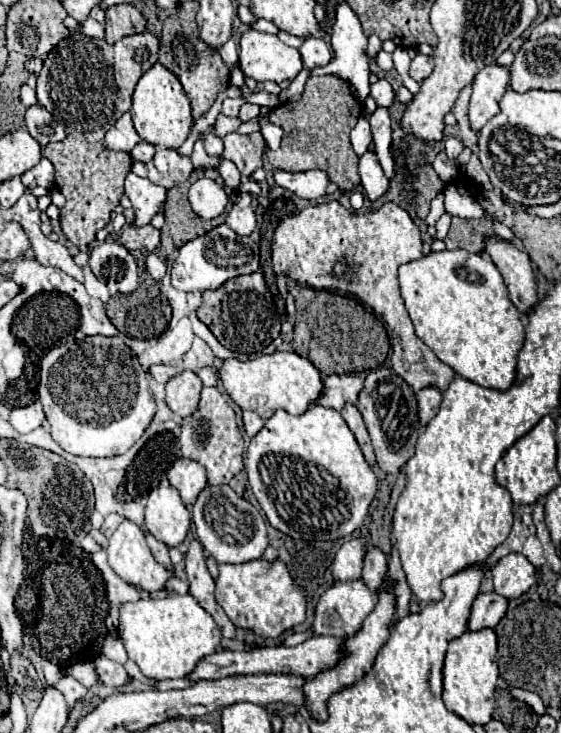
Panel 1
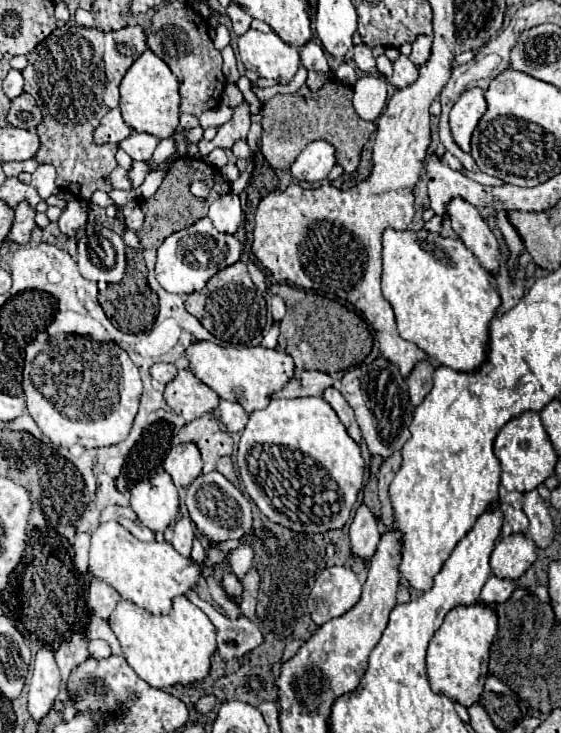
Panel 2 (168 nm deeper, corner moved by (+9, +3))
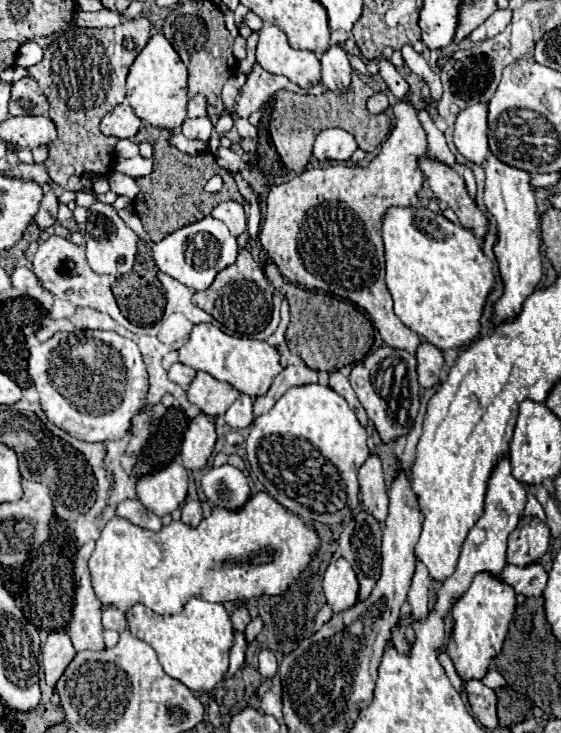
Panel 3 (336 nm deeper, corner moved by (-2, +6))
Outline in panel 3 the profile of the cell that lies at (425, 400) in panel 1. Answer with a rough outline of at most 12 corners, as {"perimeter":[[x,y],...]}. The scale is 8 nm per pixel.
{"perimeter":[[422,341],[418,359],[420,387],[440,383],[442,351]]}

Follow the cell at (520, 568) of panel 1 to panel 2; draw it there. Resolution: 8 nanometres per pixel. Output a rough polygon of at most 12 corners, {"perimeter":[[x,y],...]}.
{"perimeter":[[523,532],[499,538],[493,574],[519,580],[535,562],[535,542]]}

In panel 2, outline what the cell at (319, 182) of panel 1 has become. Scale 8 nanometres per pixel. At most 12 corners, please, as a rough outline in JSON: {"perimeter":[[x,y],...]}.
{"perimeter":[[313,140],[289,172],[299,182],[319,182],[337,160],[333,144]]}

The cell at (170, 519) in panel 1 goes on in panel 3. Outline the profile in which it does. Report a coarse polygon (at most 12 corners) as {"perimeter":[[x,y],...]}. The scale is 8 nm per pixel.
{"perimeter":[[180,463],[142,477],[142,505],[158,517],[186,501],[188,473]]}

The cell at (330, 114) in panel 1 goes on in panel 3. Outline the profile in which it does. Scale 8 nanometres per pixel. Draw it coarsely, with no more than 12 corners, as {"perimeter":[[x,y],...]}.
{"perimeter":[[352,73],[348,91],[276,93],[270,135],[282,163],[302,173],[314,137],[346,129],[372,153],[390,133],[368,113],[374,91]]}

